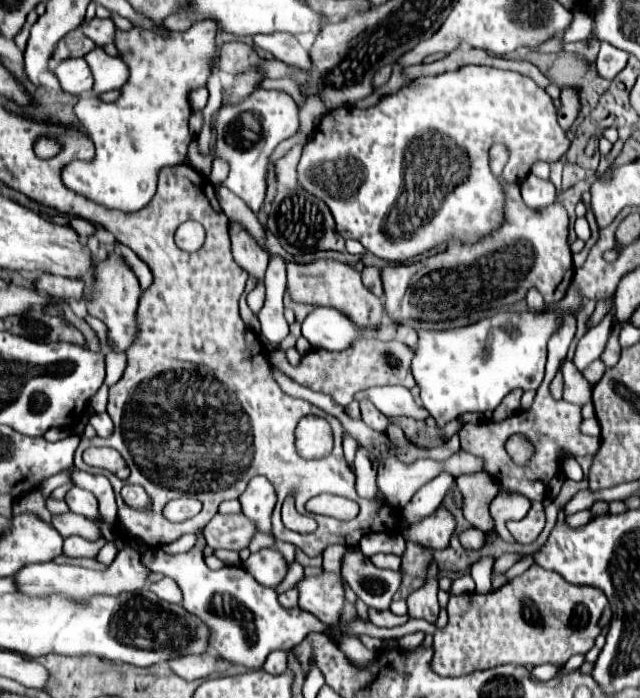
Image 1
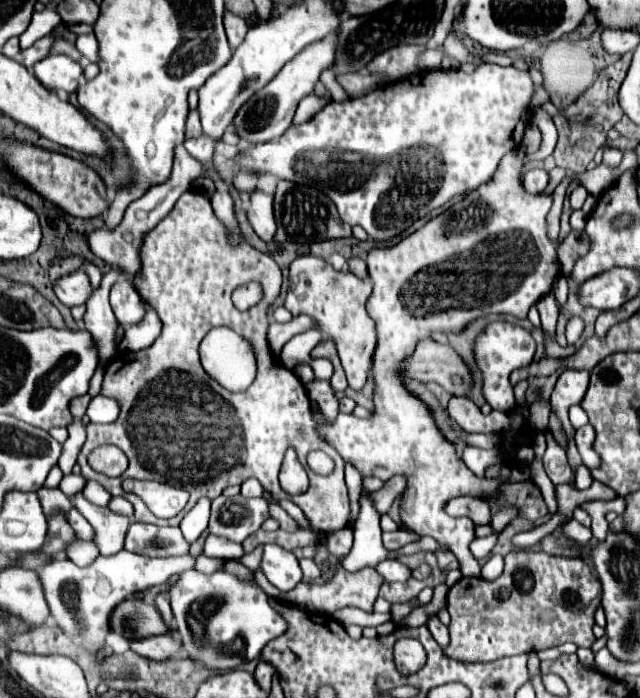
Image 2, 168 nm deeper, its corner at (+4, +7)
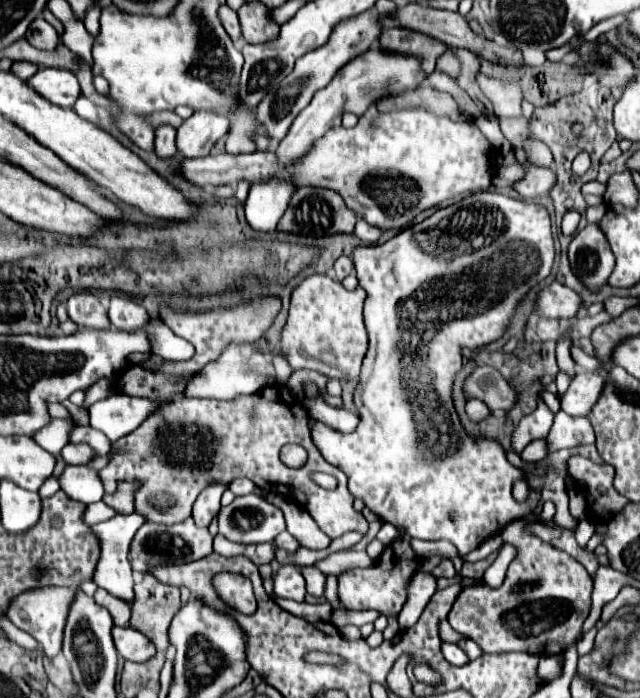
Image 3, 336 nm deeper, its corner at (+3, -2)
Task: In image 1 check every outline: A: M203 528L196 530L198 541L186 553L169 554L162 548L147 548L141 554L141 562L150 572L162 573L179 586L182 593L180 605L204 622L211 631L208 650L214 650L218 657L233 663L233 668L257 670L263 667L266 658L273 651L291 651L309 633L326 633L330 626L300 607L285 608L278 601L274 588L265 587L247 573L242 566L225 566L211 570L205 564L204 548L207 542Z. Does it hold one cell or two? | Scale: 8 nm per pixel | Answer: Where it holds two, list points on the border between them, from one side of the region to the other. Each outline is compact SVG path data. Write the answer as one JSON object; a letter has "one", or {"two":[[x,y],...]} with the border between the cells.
{"A":"one"}

